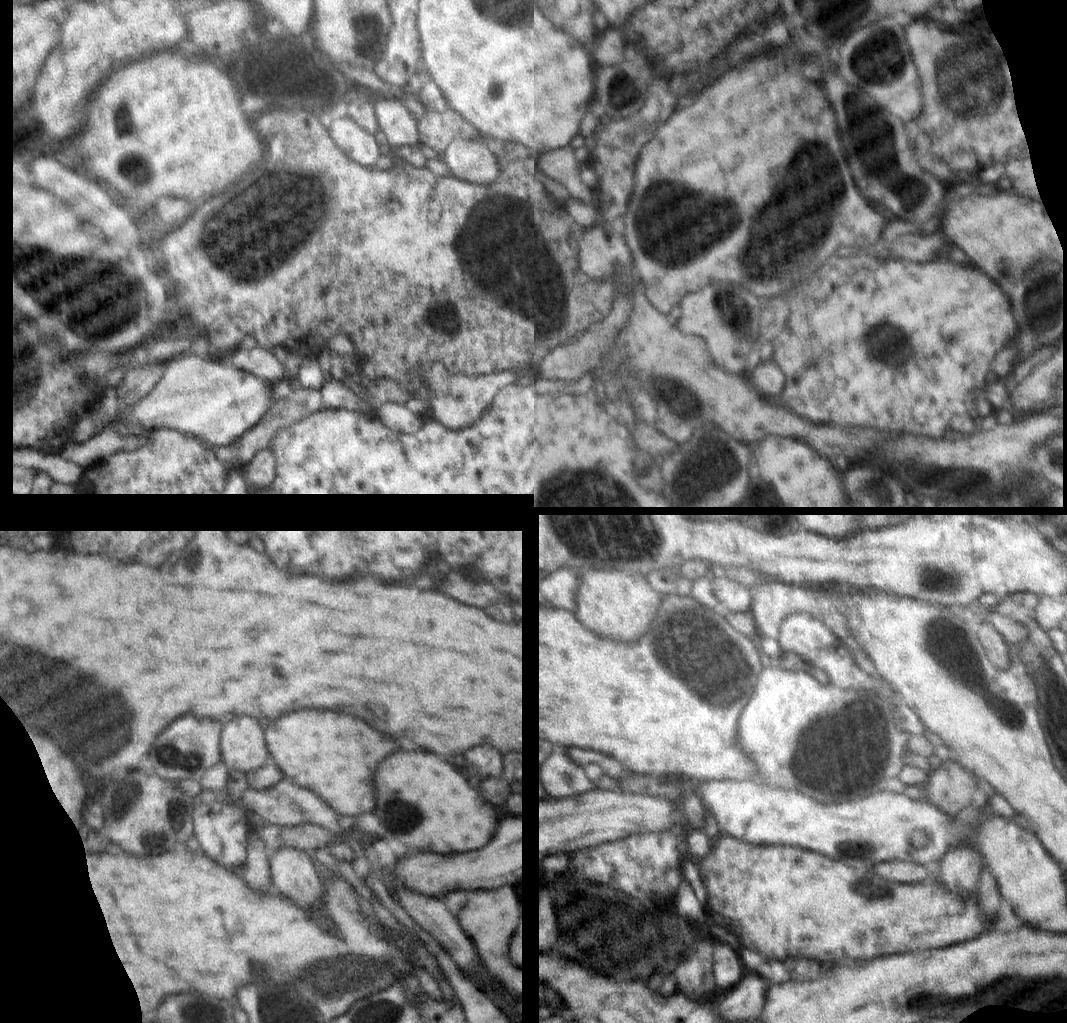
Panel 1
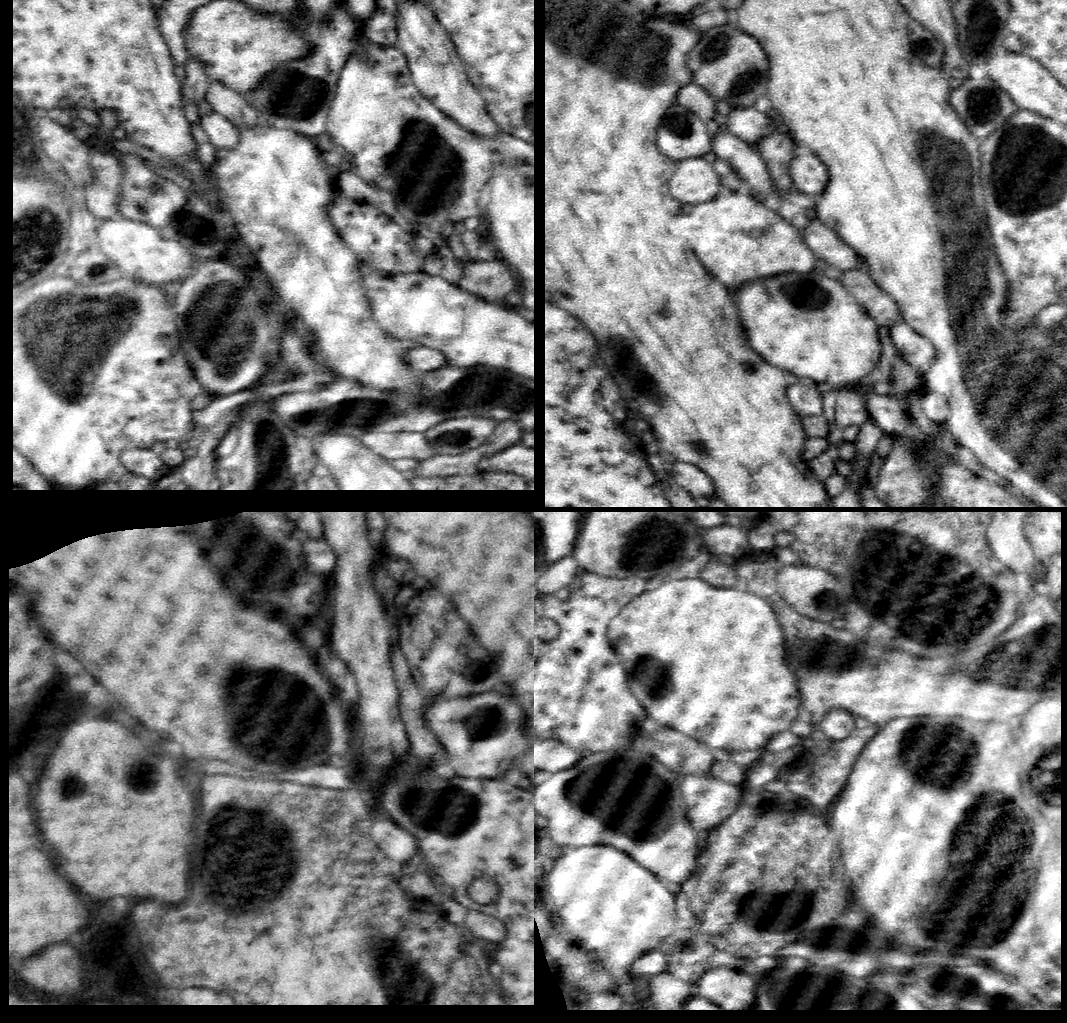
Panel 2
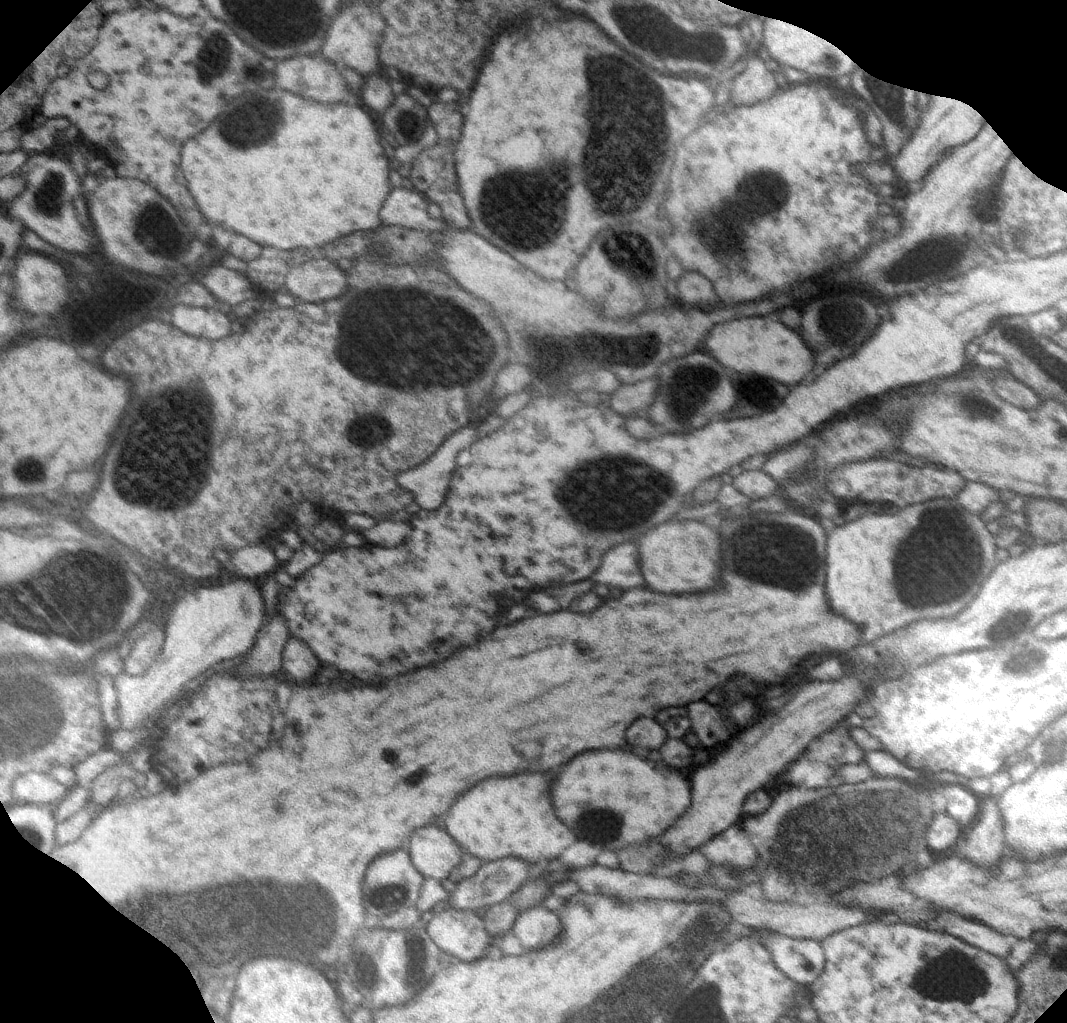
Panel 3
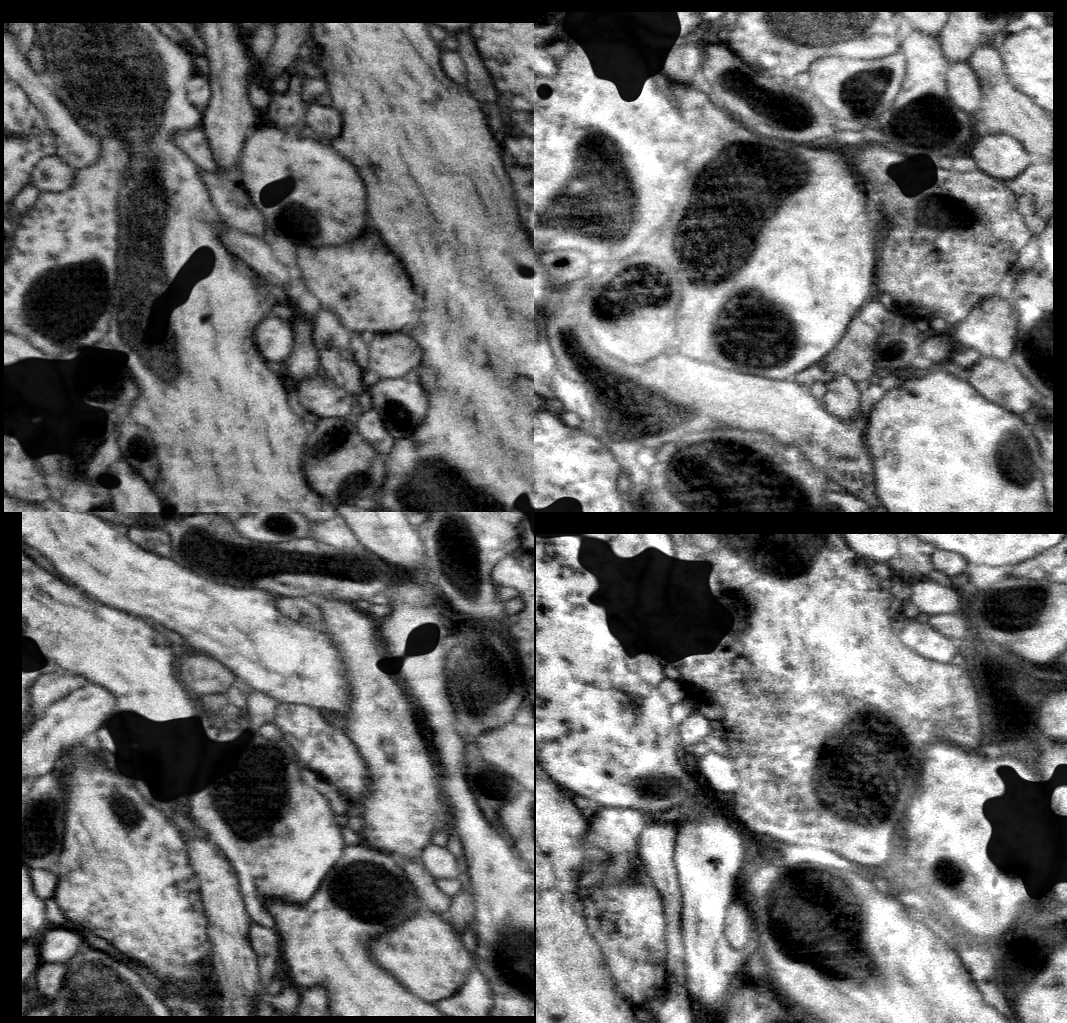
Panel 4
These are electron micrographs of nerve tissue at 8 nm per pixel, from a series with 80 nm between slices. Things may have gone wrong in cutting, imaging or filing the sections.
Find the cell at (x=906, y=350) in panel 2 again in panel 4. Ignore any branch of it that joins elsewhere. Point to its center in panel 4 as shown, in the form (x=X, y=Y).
(x=195, y=144)

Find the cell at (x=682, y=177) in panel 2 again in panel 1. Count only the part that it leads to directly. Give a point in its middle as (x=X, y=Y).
(x=242, y=746)

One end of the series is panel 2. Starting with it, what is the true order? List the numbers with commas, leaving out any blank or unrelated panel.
2, 4, 3, 1

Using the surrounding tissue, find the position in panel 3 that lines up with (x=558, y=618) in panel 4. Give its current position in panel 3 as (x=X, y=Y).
(x=481, y=562)

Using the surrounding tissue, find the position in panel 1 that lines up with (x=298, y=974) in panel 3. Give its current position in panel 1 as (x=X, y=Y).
(x=58, y=777)

